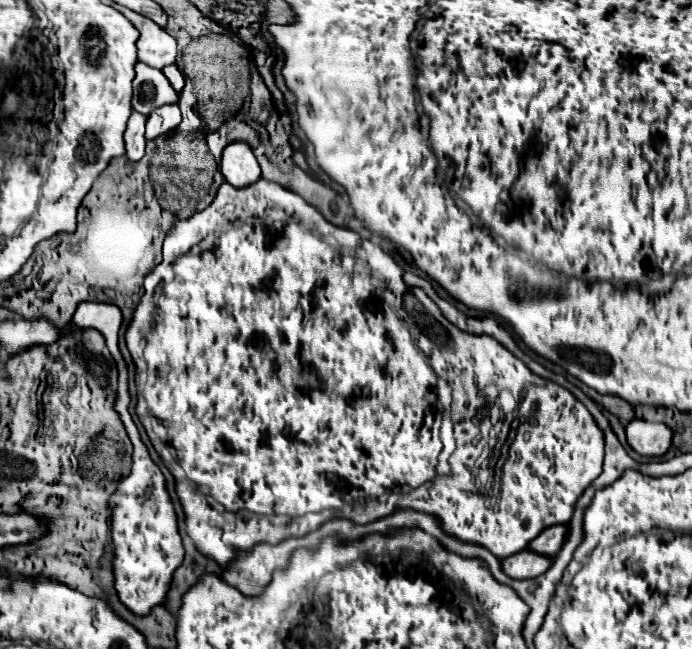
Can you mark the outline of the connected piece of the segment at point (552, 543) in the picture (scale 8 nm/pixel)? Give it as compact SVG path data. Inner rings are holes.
M558 526L558 528L546 528L546 532L538 534L528 548L532 552L540 552L542 556L554 556L554 552L558 552L558 548L562 546L562 540L566 536L566 526Z

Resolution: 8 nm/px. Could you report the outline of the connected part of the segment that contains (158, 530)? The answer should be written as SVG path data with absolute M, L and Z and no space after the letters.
M142 440L132 442L132 472L110 496L110 538L114 544L114 588L120 602L136 616L148 616L154 606L166 602L174 570L184 560L176 512L166 492L164 476L152 462Z

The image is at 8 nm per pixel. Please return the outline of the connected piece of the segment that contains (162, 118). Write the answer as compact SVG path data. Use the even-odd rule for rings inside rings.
M166 104L166 106L152 110L146 122L146 138L154 140L156 136L166 134L168 130L174 130L180 124L180 120L182 118L180 118L178 104Z

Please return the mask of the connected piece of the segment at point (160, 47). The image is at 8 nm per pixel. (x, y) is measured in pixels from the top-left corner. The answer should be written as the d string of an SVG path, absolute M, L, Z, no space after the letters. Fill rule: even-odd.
M114 4L114 8L118 12L122 12L134 24L134 28L140 32L140 38L136 42L138 62L144 62L144 64L148 64L152 68L158 68L158 70L166 68L168 64L174 64L176 42L172 40L172 36L166 34L164 28L160 28L158 24L154 24L146 16L140 16L140 14L128 10L126 6Z

